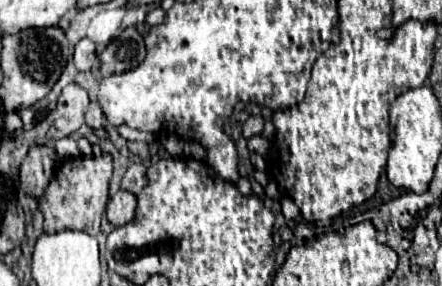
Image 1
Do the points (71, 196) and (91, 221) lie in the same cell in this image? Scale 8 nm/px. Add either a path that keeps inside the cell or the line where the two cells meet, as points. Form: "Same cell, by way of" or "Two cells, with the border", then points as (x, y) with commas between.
Same cell, by way of (81, 211)

